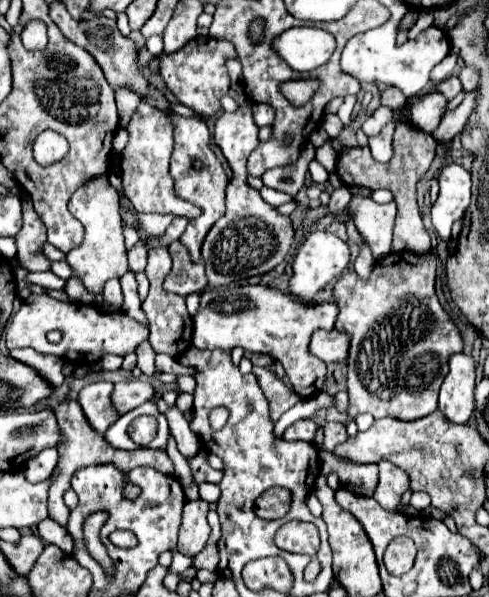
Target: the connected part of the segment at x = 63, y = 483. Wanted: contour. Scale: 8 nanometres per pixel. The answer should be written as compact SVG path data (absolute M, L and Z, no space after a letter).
M66 399L62 401L56 409L56 419L58 419L58 427L60 427L60 433L62 433L62 445L58 445L58 453L60 453L60 461L58 461L58 467L54 469L54 483L50 487L50 497L48 497L48 511L50 511L50 517L60 523L60 525L66 525L66 519L68 519L68 507L64 503L64 491L70 487L70 477L74 475L74 471L82 469L82 467L88 467L90 465L103 465L111 463L116 465L118 469L125 473L128 473L130 469L134 467L140 467L140 465L149 465L164 474L173 475L174 465L168 455L162 449L148 449L148 447L140 447L140 449L134 449L134 451L122 451L122 449L114 449L110 447L102 433L96 433L86 417L82 415L82 409L76 401L72 399Z

